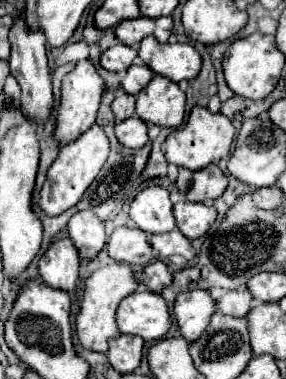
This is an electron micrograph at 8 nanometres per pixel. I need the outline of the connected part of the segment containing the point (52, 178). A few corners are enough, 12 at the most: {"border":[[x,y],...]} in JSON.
{"border":[[97,124],[63,146],[37,198],[47,216],[73,208],[109,156]]}

